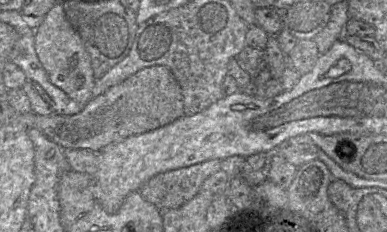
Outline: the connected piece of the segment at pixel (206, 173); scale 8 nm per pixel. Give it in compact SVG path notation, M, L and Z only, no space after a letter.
M214 159L167 171L152 177L139 192L160 211L176 209L195 197L203 182L219 170L221 160Z

